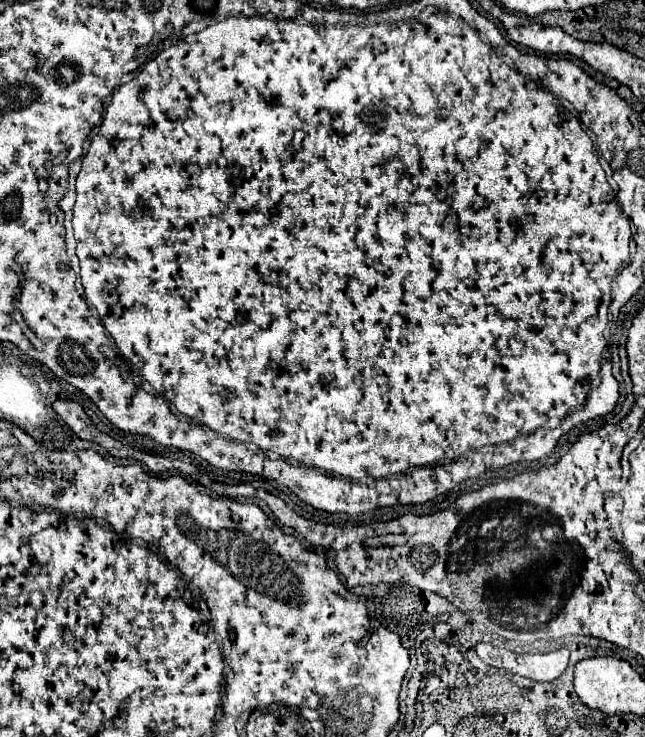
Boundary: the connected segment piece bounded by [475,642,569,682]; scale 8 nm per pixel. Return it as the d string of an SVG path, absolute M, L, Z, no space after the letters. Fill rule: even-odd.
M481 642L475 646L475 652L483 662L495 668L505 668L517 676L525 676L535 682L553 682L565 672L569 664L567 648L547 654L515 654L511 650Z

